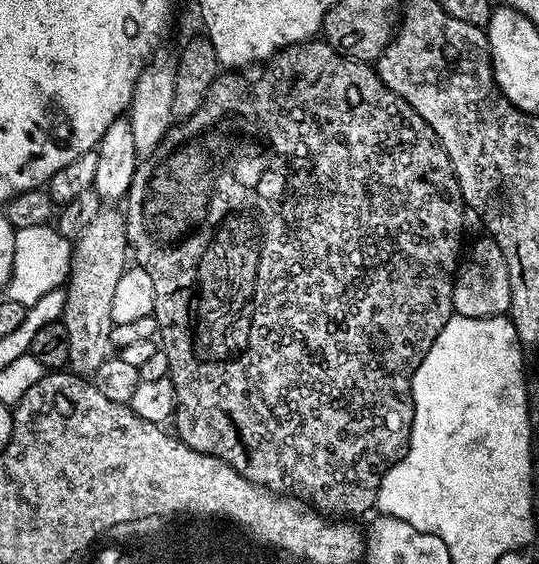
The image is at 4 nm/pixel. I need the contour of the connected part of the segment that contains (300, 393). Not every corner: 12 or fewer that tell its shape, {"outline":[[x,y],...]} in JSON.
{"outline":[[325,41],[136,166],[173,430],[375,506],[453,316],[433,128]]}

